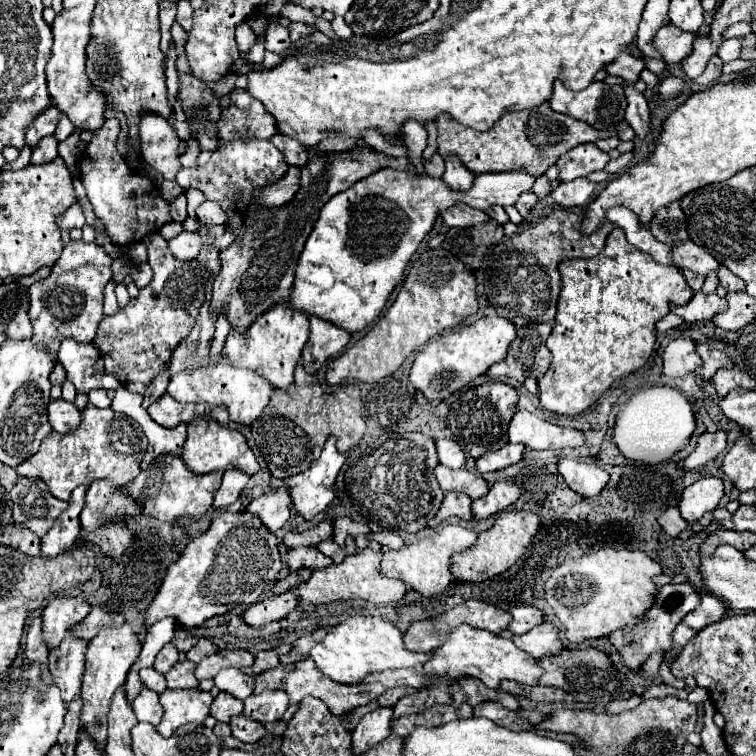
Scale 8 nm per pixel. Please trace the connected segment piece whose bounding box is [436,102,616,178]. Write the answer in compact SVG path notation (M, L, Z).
M544 102L538 108L532 110L520 110L520 112L504 112L494 124L494 128L486 132L478 132L472 128L466 128L464 124L458 124L452 120L452 116L442 114L436 122L438 128L438 152L442 156L458 154L462 164L474 172L526 172L530 176L542 176L550 166L556 164L556 158L564 152L584 144L584 142L596 142L598 136L616 136L616 130L596 130L590 128L590 124L582 120L574 120L572 116L558 114L550 110L550 104Z

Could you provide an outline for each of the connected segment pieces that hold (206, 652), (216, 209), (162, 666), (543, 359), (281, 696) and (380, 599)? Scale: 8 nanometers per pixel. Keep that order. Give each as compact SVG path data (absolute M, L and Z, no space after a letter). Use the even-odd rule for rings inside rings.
M202 636L202 638L198 640L198 644L196 644L190 652L186 652L186 656L188 656L190 662L196 662L196 664L198 664L204 656L210 656L210 654L216 654L216 652L218 652L218 646L216 646L210 638L204 638L204 636Z
M210 200L202 202L198 208L196 208L196 214L202 222L206 224L226 224L226 212L222 212L222 208Z
M170 642L170 644L166 644L166 646L158 652L156 662L154 662L154 668L156 668L160 674L164 674L164 672L168 672L176 662L178 662L178 650L176 650L174 644Z
M526 324L518 328L514 342L508 348L508 356L494 364L486 374L490 378L508 376L518 382L534 376L540 378L552 360L550 350L546 348L546 338L550 336L552 324Z
M266 690L252 694L244 700L244 716L256 722L276 722L288 708L288 696L284 690Z
M370 542L368 548L362 552L356 552L348 556L342 564L332 564L324 570L314 570L308 582L302 582L296 586L298 598L300 598L300 608L302 610L312 610L318 604L324 602L334 602L334 600L370 600L376 604L388 604L396 602L406 594L406 584L402 580L390 580L380 572L380 556L382 556L382 546L378 542Z

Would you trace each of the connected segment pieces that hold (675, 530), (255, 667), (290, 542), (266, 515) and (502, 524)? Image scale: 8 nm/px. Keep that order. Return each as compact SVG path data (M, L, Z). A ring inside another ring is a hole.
M668 508L668 510L664 510L662 512L662 516L658 518L658 524L664 528L664 532L668 534L668 536L678 536L686 526L688 526L688 522L680 516L680 512L678 512L678 508Z
M276 648L274 650L262 650L262 652L258 652L254 664L248 666L248 668L244 668L244 672L250 674L250 676L256 676L256 674L268 670L268 668L278 666L278 664L280 664L280 658L278 658L278 650Z
M322 520L318 526L304 530L304 532L290 532L284 536L284 544L288 548L296 546L316 546L318 542L332 536L332 520Z
M282 486L282 488L268 490L262 496L254 498L248 508L250 508L250 512L254 512L262 518L262 522L268 526L268 530L276 532L290 518L290 506L292 506L290 490L286 486Z
M504 510L494 526L482 534L478 534L478 540L474 546L456 552L450 560L450 570L458 580L464 582L480 582L486 578L492 578L504 570L508 570L528 548L532 538L536 536L540 528L540 520L534 512L524 512L524 510Z

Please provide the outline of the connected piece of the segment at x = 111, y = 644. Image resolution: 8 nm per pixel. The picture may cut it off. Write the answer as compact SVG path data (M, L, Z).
M124 622L120 628L108 626L102 628L102 632L98 632L98 636L94 636L94 640L90 640L88 644L88 652L86 652L86 672L82 676L82 728L86 728L86 732L98 742L100 750L104 752L104 744L106 744L106 716L110 712L110 702L112 696L116 692L116 688L120 688L126 682L126 674L130 670L130 666L134 664L134 660L138 658L138 652L142 648L140 642L140 634L136 634L134 626L130 622Z

